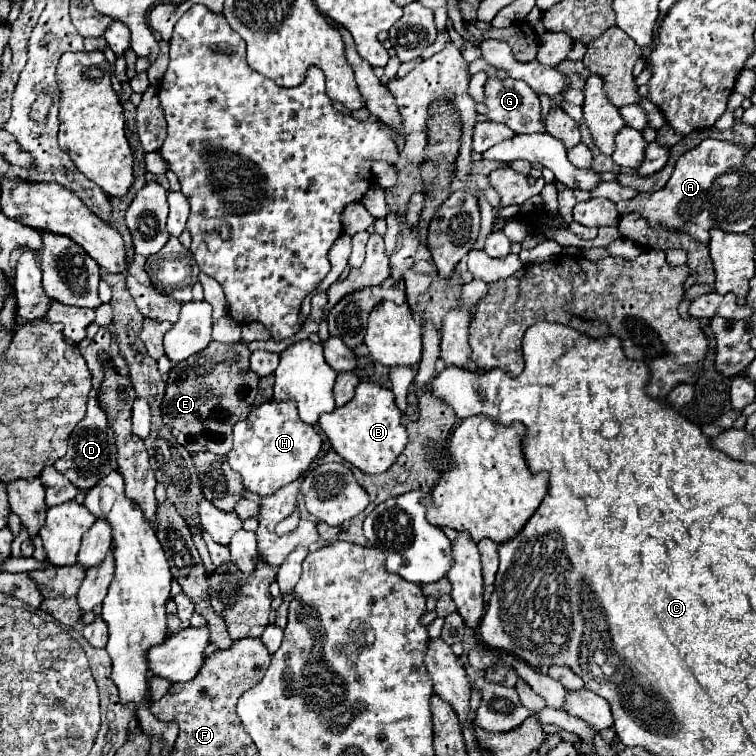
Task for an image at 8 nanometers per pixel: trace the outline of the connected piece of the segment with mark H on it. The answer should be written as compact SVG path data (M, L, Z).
M276 400L260 404L250 416L234 426L234 442L228 452L228 462L232 470L242 476L244 488L260 496L268 496L278 488L290 484L300 474L304 474L310 462L318 456L322 446L320 434L314 426L300 420L294 404L282 404Z

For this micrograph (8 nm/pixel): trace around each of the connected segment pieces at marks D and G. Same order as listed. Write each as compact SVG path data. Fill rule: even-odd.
M94 396L88 398L86 416L76 424L76 428L74 428L70 440L68 440L68 452L66 452L66 456L62 456L60 460L56 460L54 468L58 472L62 472L76 488L82 488L82 490L94 486L102 476L106 476L106 474L110 474L112 470L118 468L118 464L116 464L114 434L110 432L106 416L104 416L104 412L98 406L98 402L96 402Z
M488 78L484 84L484 104L490 122L502 122L516 134L546 132L540 122L540 100L520 80Z

